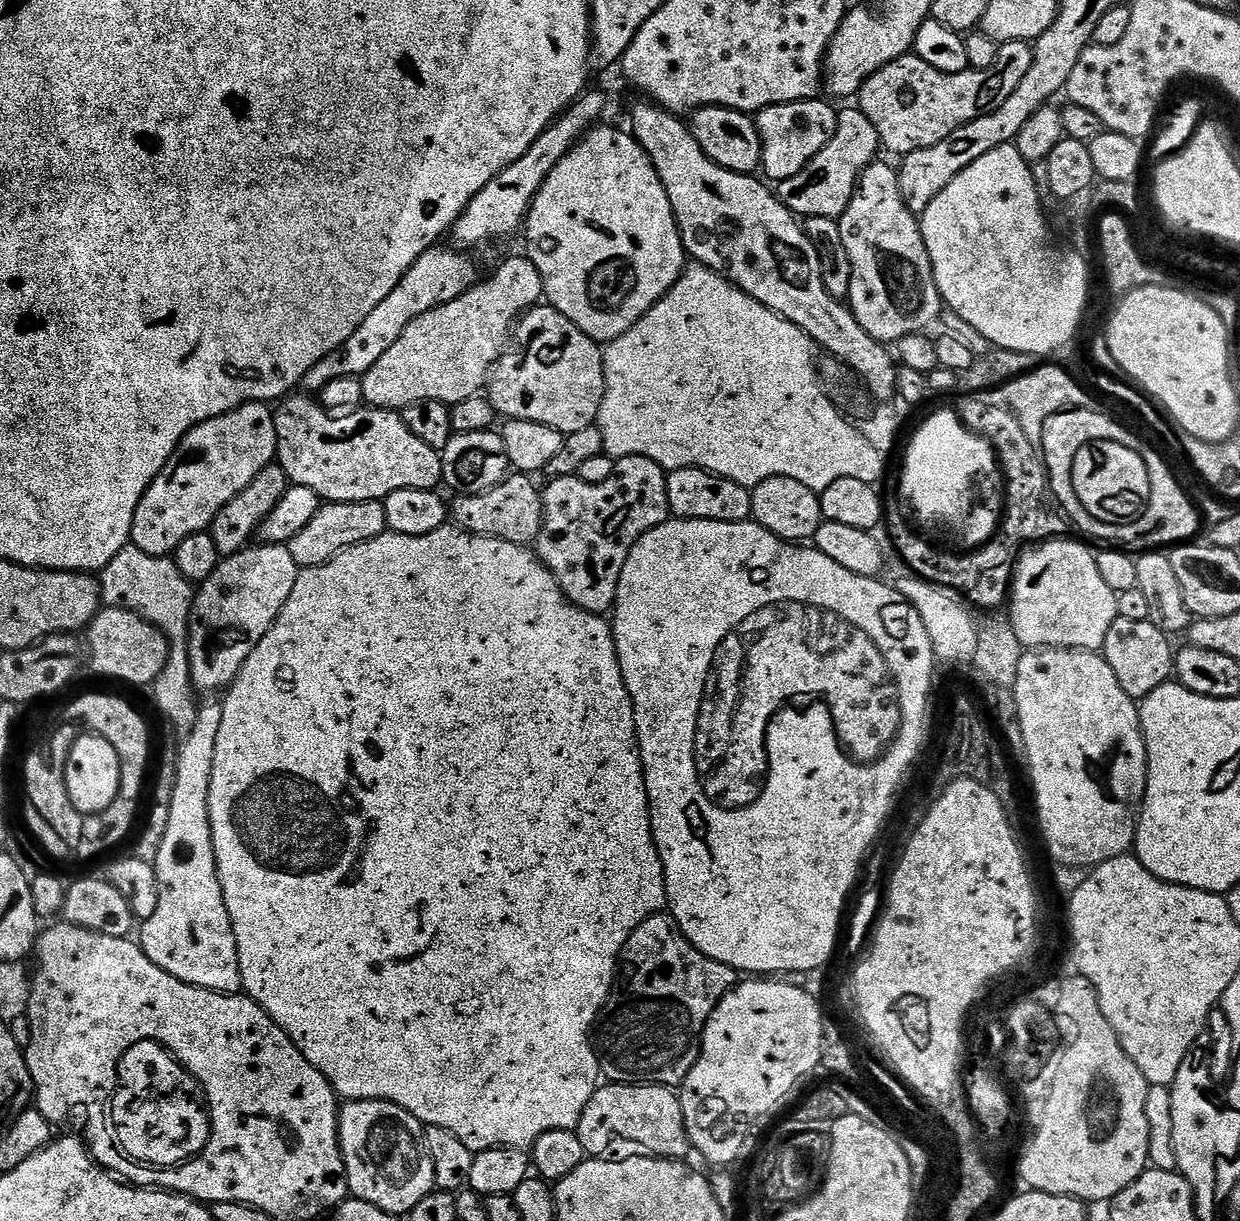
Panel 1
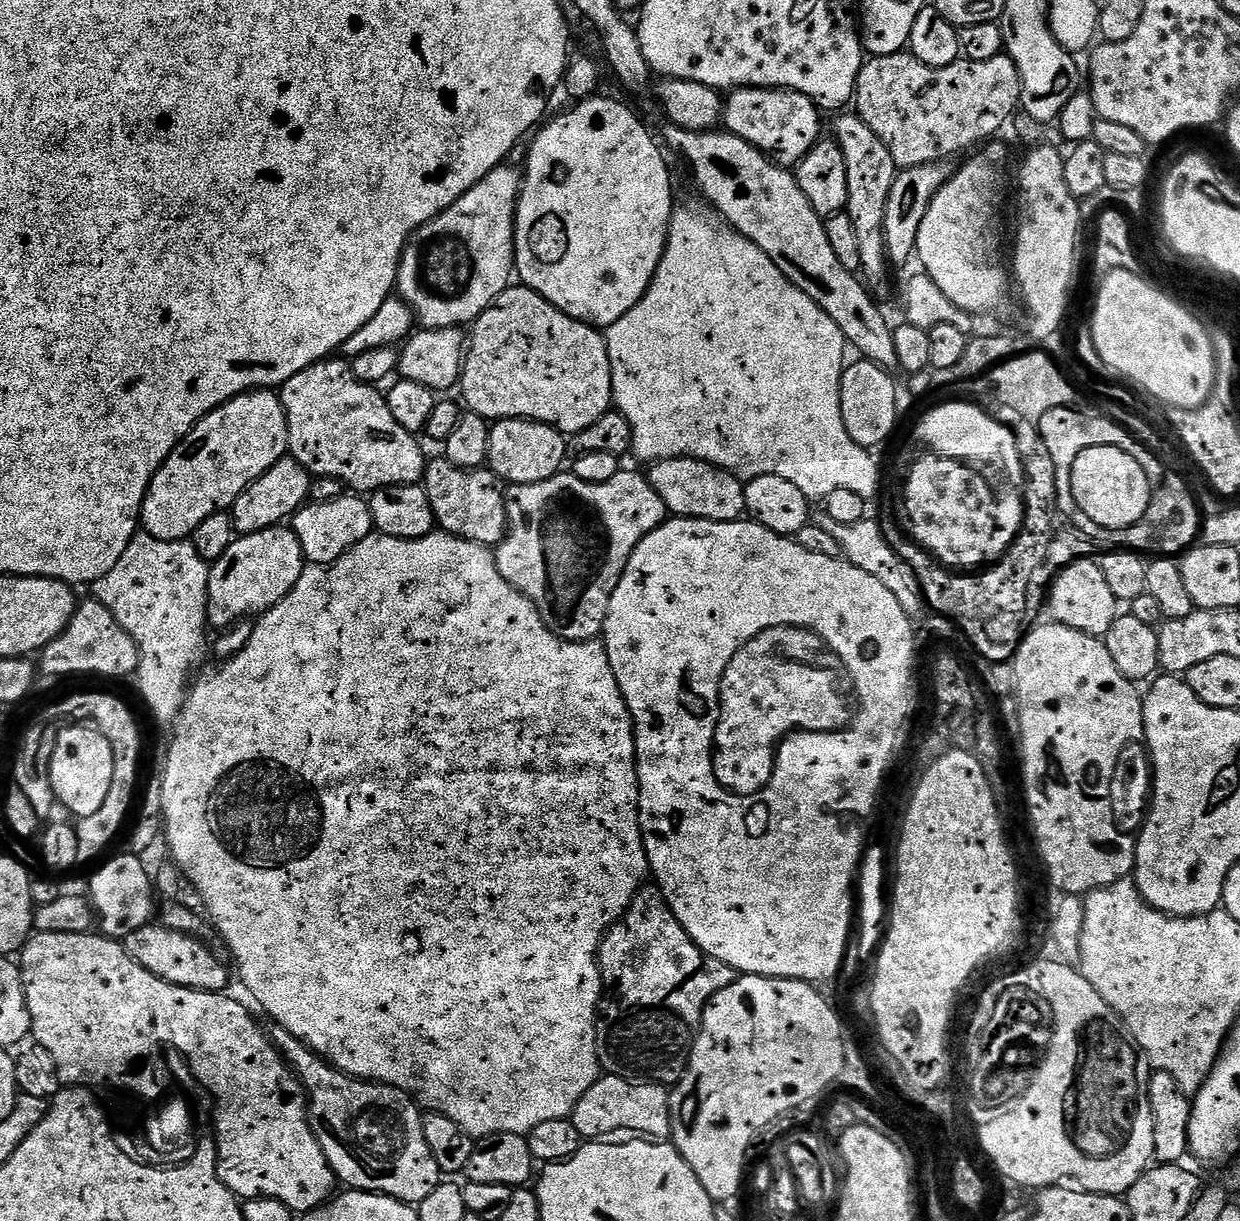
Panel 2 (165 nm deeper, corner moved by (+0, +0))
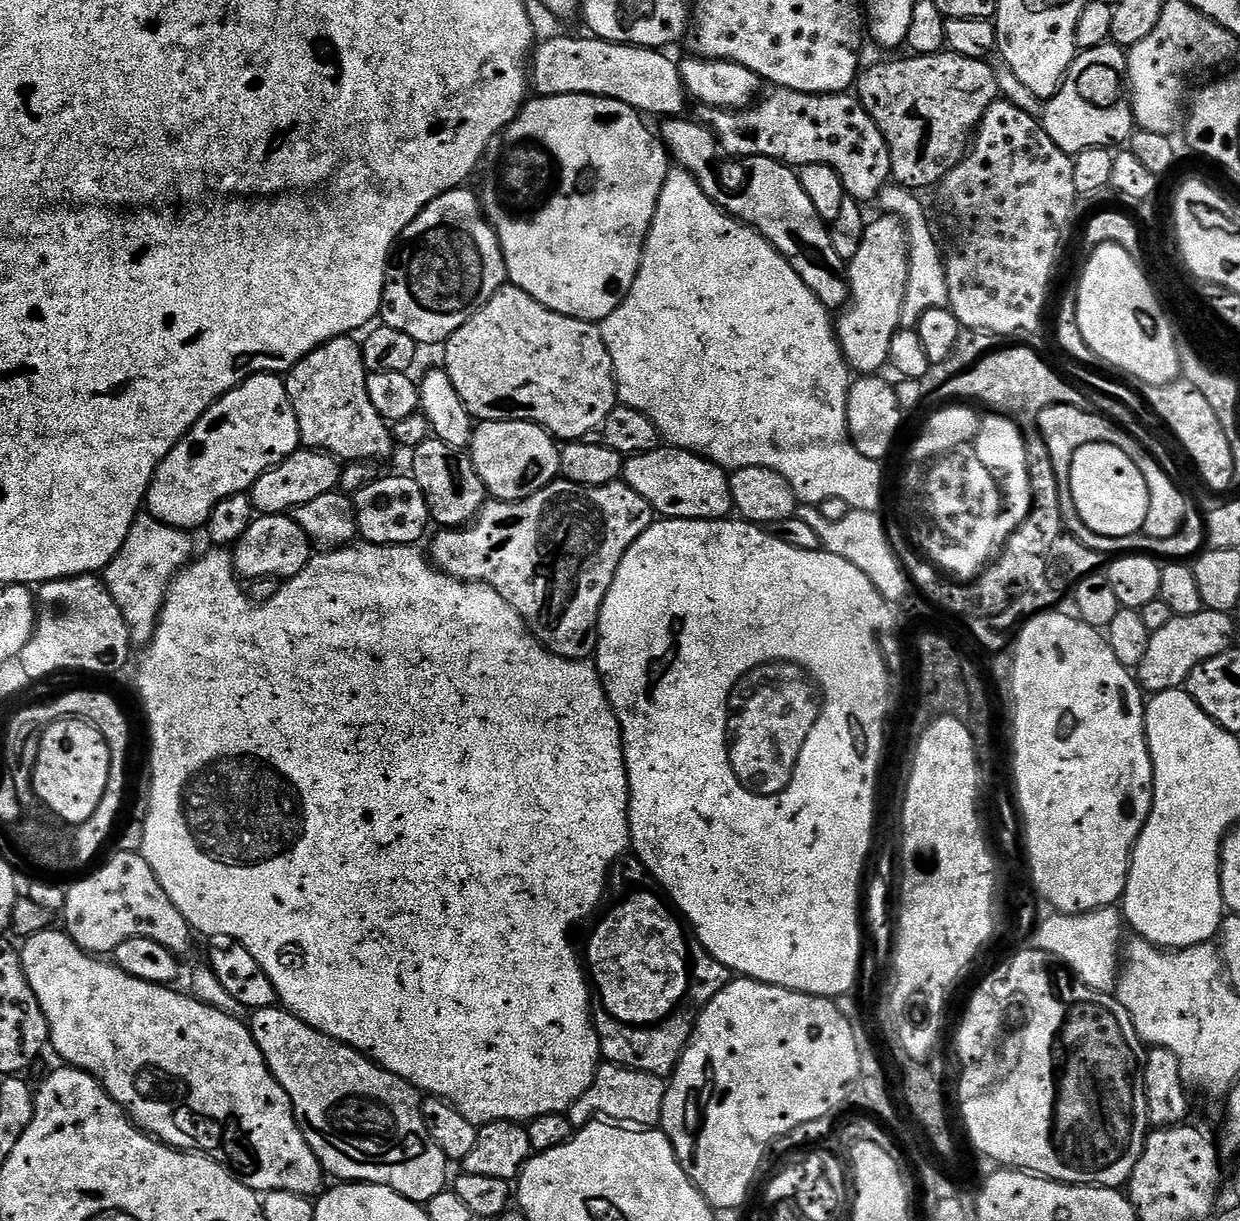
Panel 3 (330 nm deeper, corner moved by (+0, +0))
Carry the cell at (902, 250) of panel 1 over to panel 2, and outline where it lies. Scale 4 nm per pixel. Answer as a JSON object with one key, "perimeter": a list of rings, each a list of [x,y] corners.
{"perimeter":[[[840,114],[835,117],[836,125],[833,126],[831,135],[840,145],[842,154],[846,158],[846,170],[848,171],[848,207],[846,211],[848,217],[854,222],[858,234],[860,272],[863,279],[873,289],[876,289],[882,287],[888,280],[890,261],[888,253],[884,251],[884,214],[898,169],[894,158],[890,158],[890,150],[886,150],[886,142],[882,142],[882,138],[878,138],[878,134],[874,134],[874,130],[870,130],[870,126],[866,126],[863,118],[855,114],[844,115],[848,114]]]}

